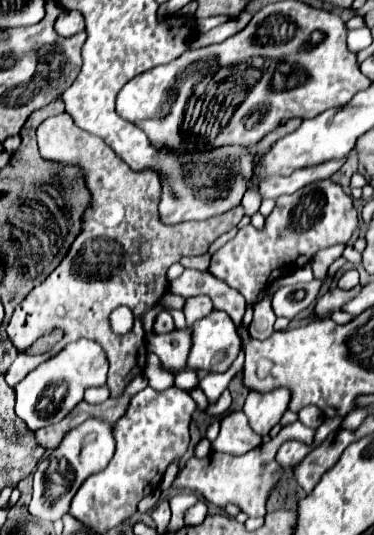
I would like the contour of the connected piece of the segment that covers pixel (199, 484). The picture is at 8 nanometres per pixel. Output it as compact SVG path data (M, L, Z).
M299 420L288 426L282 427L278 435L271 438L268 443L258 445L256 449L252 449L250 453L244 455L226 455L226 453L210 453L204 459L192 457L186 465L186 469L182 469L176 475L174 487L178 489L190 489L190 491L198 491L206 501L218 505L218 507L226 507L228 503L238 505L248 517L264 517L266 515L266 499L268 493L272 489L272 485L278 481L280 477L280 465L276 463L274 455L283 443L288 440L298 440L306 444L313 441L315 430L304 426Z

